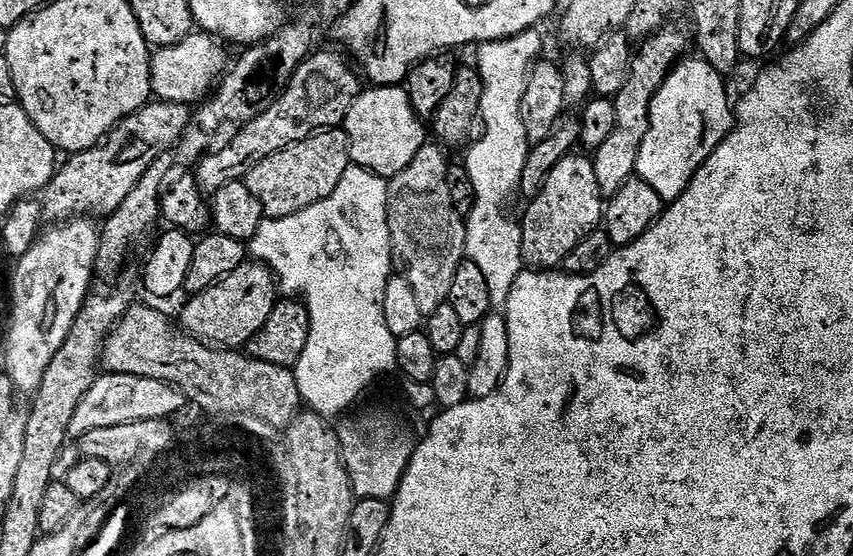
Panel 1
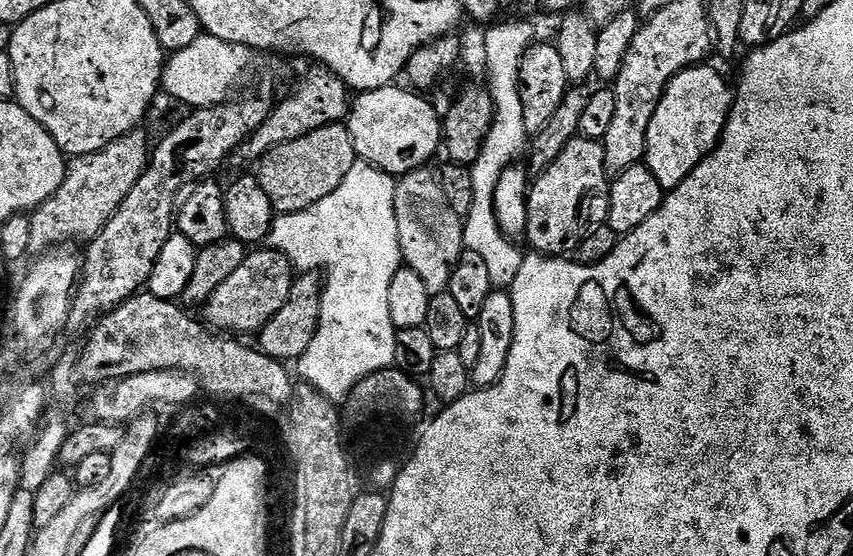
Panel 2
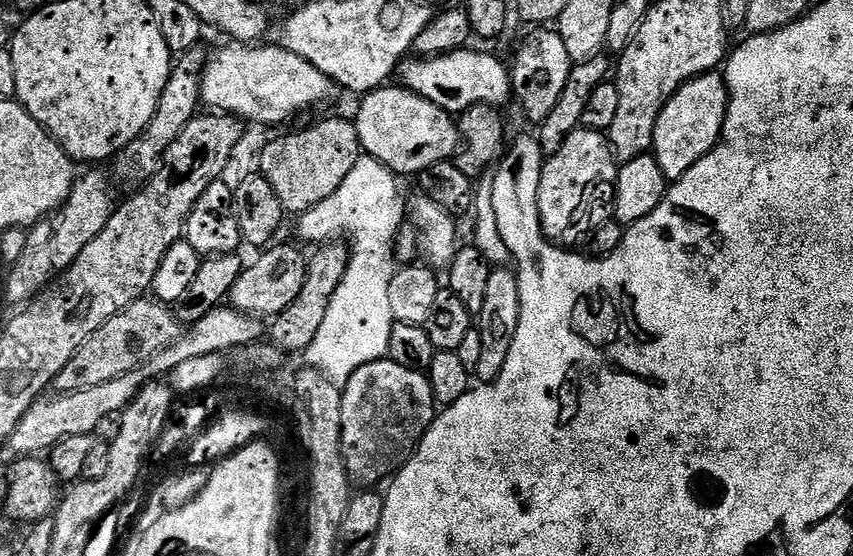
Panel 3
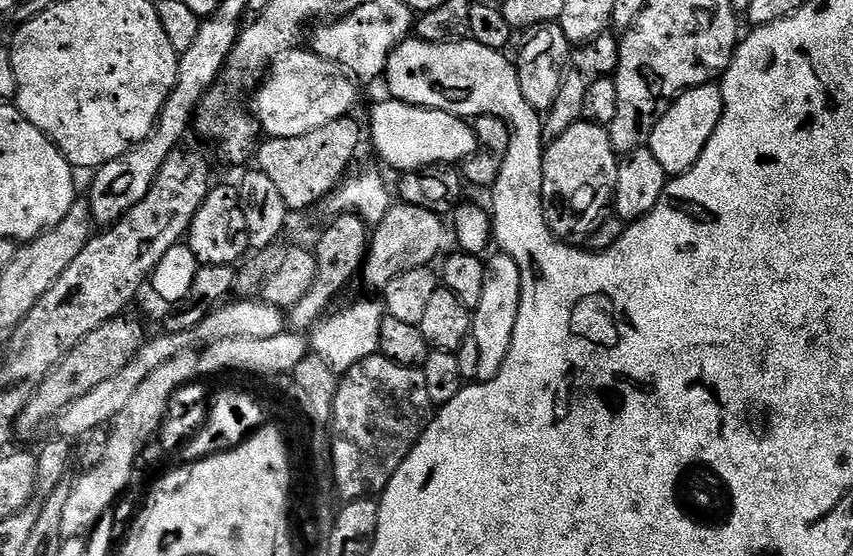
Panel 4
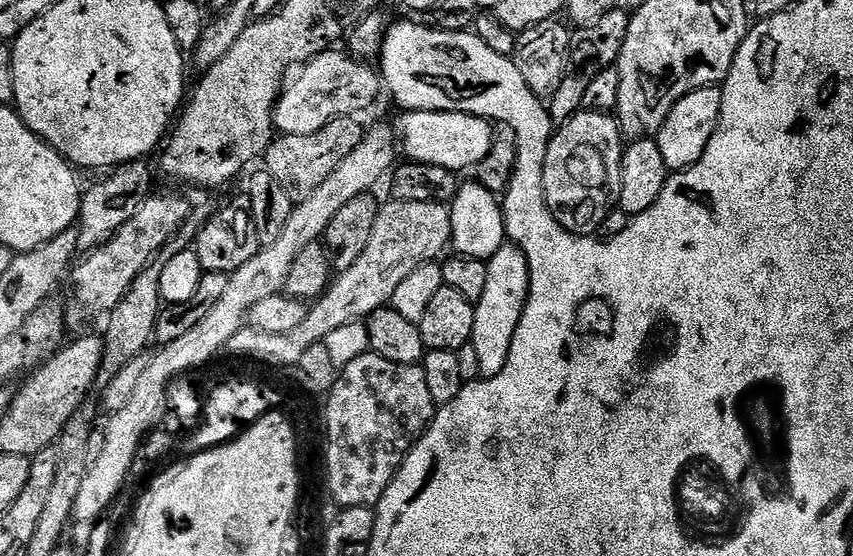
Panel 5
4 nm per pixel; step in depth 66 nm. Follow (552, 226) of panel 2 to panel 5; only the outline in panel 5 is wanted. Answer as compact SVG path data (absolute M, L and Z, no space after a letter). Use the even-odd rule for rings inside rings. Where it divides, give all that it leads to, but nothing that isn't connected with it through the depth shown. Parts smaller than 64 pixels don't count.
M581 110L575 116L571 116L568 120L563 121L553 131L552 141L546 150L546 166L544 167L544 197L546 198L546 206L550 210L550 214L554 214L554 218L567 232L572 232L576 236L595 237L597 233L604 227L604 219L608 217L609 212L617 207L620 198L620 158L622 155L622 133L620 131L620 121L615 115L607 112L589 112Z

